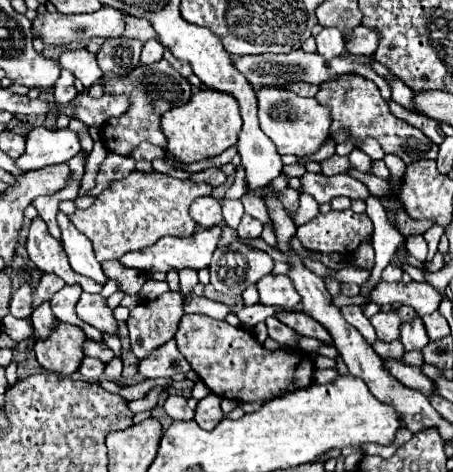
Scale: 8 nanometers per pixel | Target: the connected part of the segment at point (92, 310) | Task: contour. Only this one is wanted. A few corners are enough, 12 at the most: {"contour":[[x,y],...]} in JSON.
{"contour":[[82,293],[76,315],[102,333],[118,333],[100,295]]}

